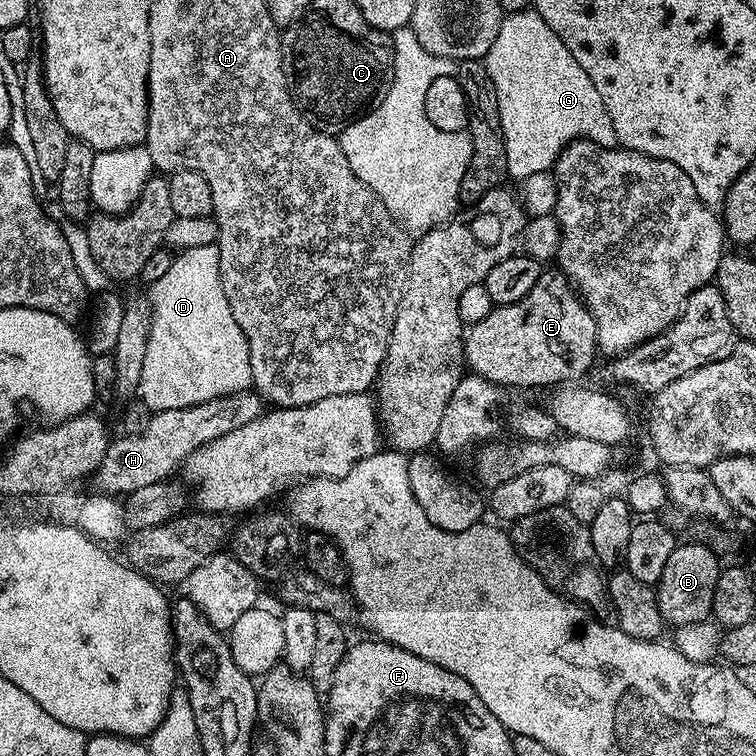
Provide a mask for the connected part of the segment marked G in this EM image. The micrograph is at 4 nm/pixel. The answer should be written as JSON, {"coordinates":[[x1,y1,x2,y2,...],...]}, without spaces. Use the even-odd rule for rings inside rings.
{"coordinates":[[536,11,507,13,500,23,498,38,494,38,494,46,490,46,490,50,482,57,482,62,498,94,509,177,516,176,515,179,521,181,530,174,549,171,559,158,560,151,572,140,592,140,603,148,617,147,614,122,610,122,610,114,606,114,606,106,598,89,594,82,590,82,590,74,586,74,582,66,578,66,574,54,566,50,562,38,558,38,558,34,554,34,554,30,546,26,546,22]]}

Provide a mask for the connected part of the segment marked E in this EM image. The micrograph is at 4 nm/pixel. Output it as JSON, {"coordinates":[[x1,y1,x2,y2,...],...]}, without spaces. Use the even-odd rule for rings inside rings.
{"coordinates":[[544,270,541,271,534,290,530,290,526,298,493,307,492,312,482,318,482,322,467,325,462,337,462,360,467,367,468,364,472,367,469,369,475,375,505,389,548,388,551,384,568,386,579,381,576,380,579,376,586,375,591,370,592,363,598,360,594,318,563,272]]}

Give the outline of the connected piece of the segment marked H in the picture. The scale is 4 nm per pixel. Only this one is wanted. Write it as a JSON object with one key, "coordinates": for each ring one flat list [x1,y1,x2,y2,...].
{"coordinates":[[255,391,236,392,233,396,219,396,210,402,195,404,189,408,179,408,178,410,162,410,161,412,152,412,148,418,148,424,141,432,123,434,109,443,108,449,104,452,102,462,96,465,94,481,96,480,95,491,100,494,127,494,142,490,142,486,158,484,169,479,172,471,179,469,194,450,254,422,262,414,262,400]]}

